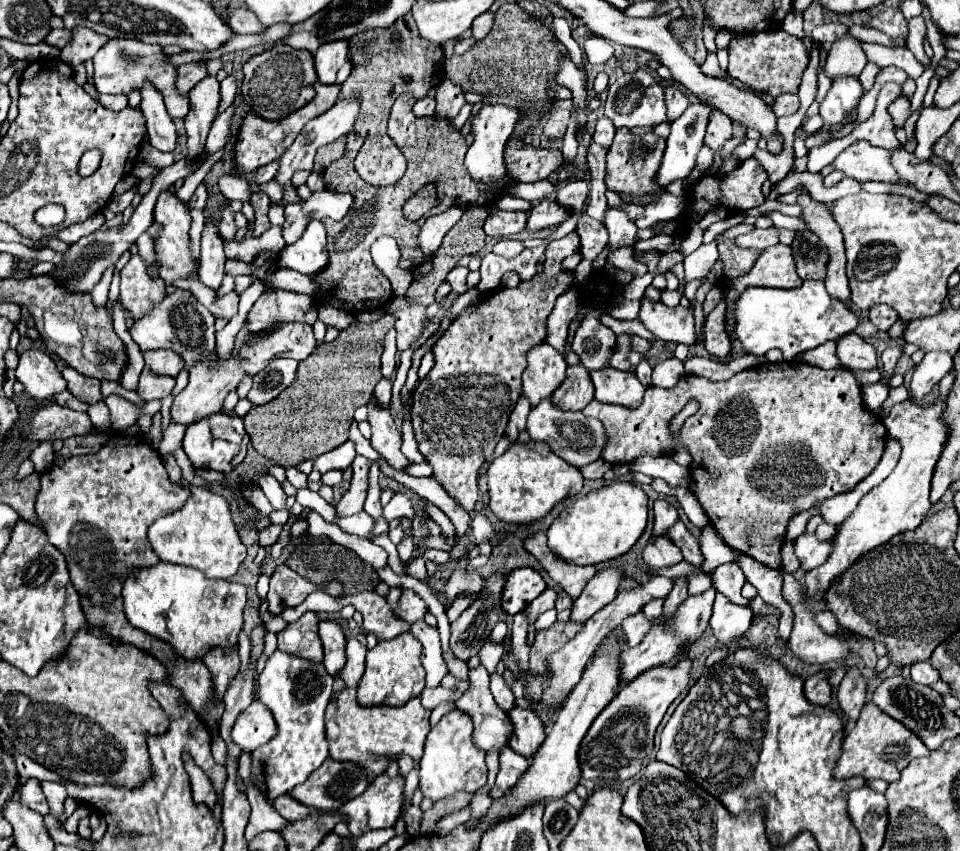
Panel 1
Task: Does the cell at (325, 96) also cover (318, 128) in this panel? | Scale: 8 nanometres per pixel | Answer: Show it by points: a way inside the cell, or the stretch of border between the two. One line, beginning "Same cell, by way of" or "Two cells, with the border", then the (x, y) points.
Two cells, with the border (279, 161), (282, 154), (292, 146), (294, 140), (300, 135), (304, 126), (310, 120), (330, 110), (339, 99)

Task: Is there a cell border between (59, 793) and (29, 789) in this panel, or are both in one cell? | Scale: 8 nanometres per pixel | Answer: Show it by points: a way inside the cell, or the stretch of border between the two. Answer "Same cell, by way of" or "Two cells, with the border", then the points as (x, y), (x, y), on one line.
Two cells, with the border (40, 781), (42, 792), (44, 792), (44, 794), (46, 795), (50, 807), (50, 813)

